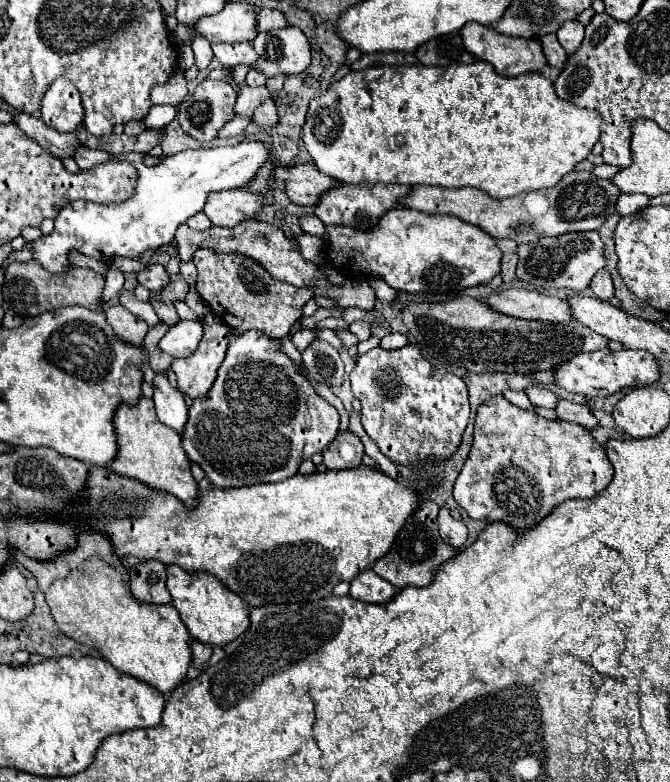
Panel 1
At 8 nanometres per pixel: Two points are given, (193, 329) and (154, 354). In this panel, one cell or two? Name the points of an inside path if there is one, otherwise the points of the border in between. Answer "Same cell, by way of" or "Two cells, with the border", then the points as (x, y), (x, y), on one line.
Two cells, with the border (168, 355), (166, 352), (160, 351), (159, 342), (161, 341), (161, 338), (165, 336), (167, 330), (170, 329), (170, 327)

